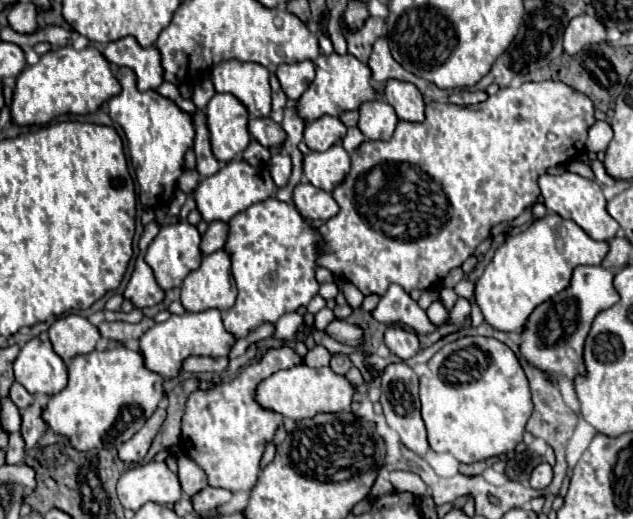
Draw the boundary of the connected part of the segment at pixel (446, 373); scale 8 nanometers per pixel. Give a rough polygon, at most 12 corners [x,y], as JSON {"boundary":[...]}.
{"boundary":[[446,344],[420,376],[434,452],[512,452],[532,414],[514,352]]}

